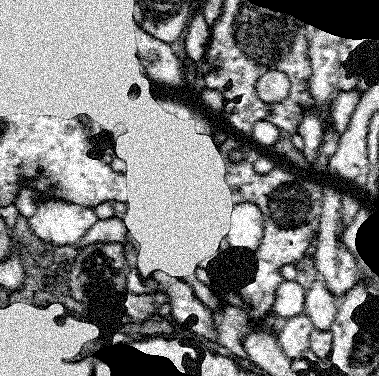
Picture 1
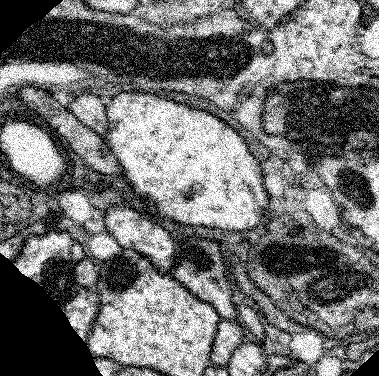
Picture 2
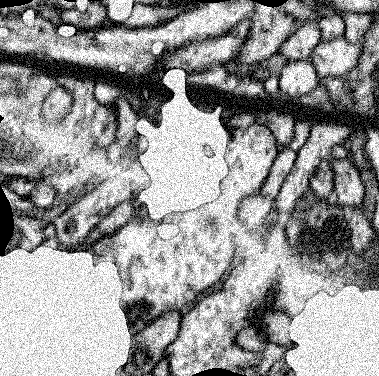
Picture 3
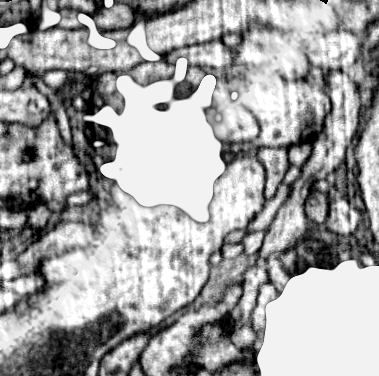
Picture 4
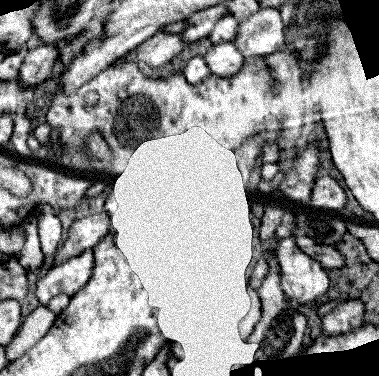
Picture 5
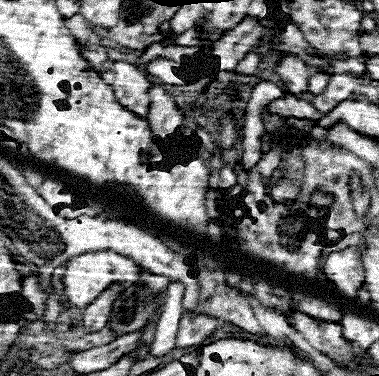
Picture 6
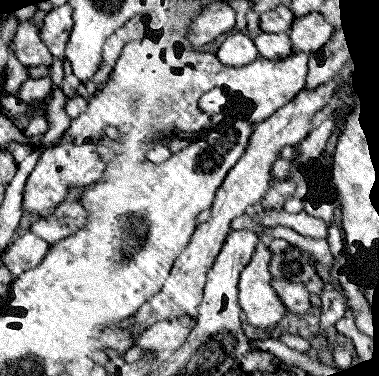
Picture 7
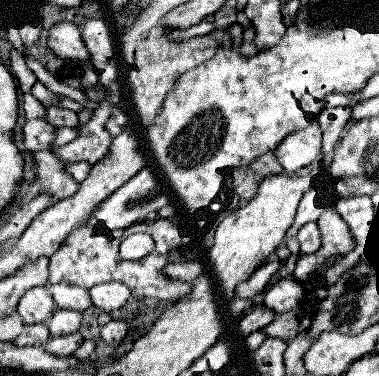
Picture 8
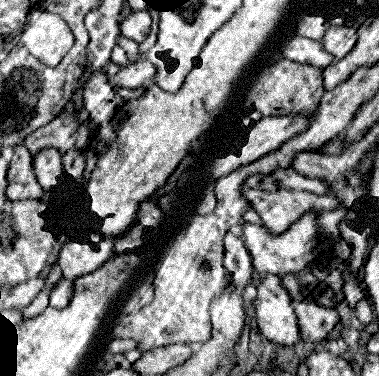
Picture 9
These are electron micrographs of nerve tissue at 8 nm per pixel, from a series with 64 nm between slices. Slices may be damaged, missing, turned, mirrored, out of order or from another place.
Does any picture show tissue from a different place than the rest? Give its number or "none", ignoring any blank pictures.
2

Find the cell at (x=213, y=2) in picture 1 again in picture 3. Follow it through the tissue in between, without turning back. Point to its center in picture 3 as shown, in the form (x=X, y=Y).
(x=23, y=187)

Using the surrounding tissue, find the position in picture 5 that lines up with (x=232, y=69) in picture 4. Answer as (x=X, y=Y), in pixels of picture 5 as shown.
(x=168, y=61)

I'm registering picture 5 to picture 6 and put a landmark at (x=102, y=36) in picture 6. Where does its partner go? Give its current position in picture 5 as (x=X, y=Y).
(x=25, y=318)

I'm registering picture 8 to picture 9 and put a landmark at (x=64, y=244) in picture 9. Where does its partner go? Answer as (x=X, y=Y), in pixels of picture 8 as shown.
(x=319, y=152)

